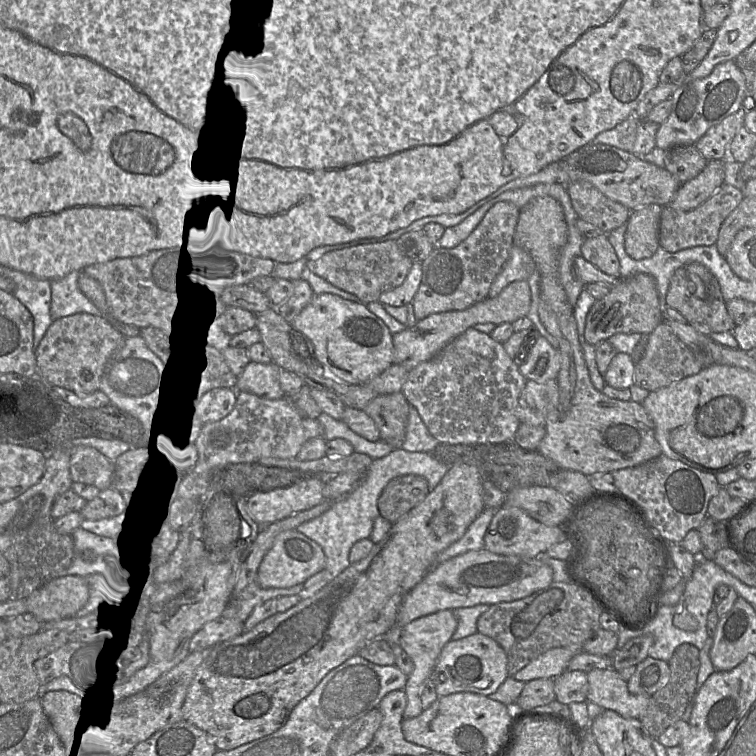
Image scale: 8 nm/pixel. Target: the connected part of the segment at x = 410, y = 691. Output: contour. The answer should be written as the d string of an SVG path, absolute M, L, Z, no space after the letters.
M440 610L417 618L401 628L398 644L409 655L414 664L414 669L408 675L403 688L407 698L403 719L413 718L422 713L421 693L425 684L431 678L441 650L452 639L457 624L457 619L452 610Z

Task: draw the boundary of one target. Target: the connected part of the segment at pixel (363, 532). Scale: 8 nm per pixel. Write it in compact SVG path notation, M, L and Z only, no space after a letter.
M321 413L317 420L323 427L323 437L326 441L343 438L351 442L354 450L369 455L374 460L366 472L363 481L347 495L335 500L332 506L321 515L307 520L297 526L297 530L318 543L325 554L326 575L317 584L300 592L302 599L307 599L335 579L349 565L349 553L355 542L369 538L374 520L380 515L378 498L387 483L395 477L416 474L423 476L430 490L435 488L451 465L441 462L431 452L409 451L403 447L395 447L383 439L370 440L353 431L342 419L335 419L326 413Z

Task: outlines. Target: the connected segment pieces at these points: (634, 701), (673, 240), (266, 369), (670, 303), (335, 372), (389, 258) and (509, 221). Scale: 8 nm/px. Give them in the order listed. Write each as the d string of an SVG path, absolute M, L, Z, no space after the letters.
M613 668L593 669L587 672L588 693L586 701L603 709L611 709L626 718L638 718L649 705L650 696L634 695L628 691L627 682Z
M723 184L709 199L690 211L676 211L662 206L660 212L659 246L667 252L715 245L720 227L743 199L742 190Z
M250 361L238 377L236 390L249 392L265 399L280 399L286 394L279 382L281 367L273 362L263 364Z
M688 264L674 272L665 299L665 312L666 308L675 309L686 324L708 337L717 333L732 332L736 326L727 311L717 279L701 264Z
M336 294L314 295L310 303L290 323L296 334L313 344L314 355L334 377L351 384L366 384L393 364L393 334L367 304L344 299Z
M385 240L329 251L320 257L309 259L306 268L361 300L372 302L378 301L383 292L401 285L413 262L402 252L396 240Z
M498 201L460 244L451 248L435 246L422 261L422 279L412 301L417 320L434 313L464 310L489 297L490 287L514 246L520 209L510 202Z

